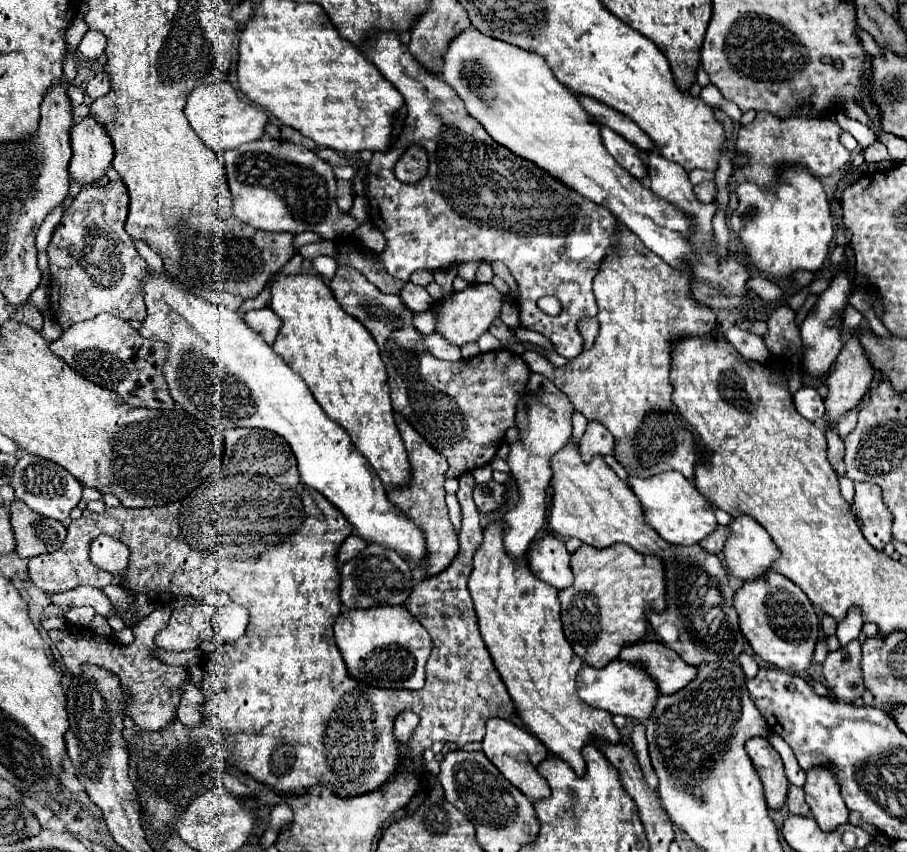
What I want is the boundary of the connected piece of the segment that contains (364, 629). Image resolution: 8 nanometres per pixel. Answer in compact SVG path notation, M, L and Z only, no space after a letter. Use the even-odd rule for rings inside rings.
M380 606L368 610L342 610L334 622L334 638L348 676L376 688L420 690L424 666L432 650L426 628L402 606Z

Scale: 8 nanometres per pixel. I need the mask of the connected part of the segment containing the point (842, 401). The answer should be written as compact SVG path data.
M852 336L844 344L840 356L836 358L836 362L830 368L830 376L826 378L826 386L828 386L828 396L824 398L824 406L826 406L824 424L826 426L836 426L852 408L858 406L858 402L864 398L864 394L870 388L872 376L874 376L874 368L872 368L872 364L868 364L868 358L864 356L860 340L856 336Z

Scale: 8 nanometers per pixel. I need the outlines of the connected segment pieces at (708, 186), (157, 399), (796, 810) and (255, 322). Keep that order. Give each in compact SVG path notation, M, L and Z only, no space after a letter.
M702 182L702 184L694 186L694 192L696 192L698 200L702 200L704 204L708 204L708 202L714 202L716 186L714 186L714 182Z
M98 314L92 320L74 324L62 334L62 338L50 344L50 350L80 376L102 388L118 392L130 406L174 408L174 400L168 394L168 384L162 374L168 344L140 336L138 330L118 316Z
M790 786L788 788L788 810L792 814L800 814L800 816L810 816L810 806L806 804L804 800L804 790L802 788L796 788L796 786Z
M262 308L262 310L252 310L244 314L244 320L250 328L254 328L268 344L272 344L278 336L278 330L282 326L282 320L270 310L270 308Z

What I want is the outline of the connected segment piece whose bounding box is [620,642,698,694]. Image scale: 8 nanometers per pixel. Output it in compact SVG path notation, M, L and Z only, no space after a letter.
M660 642L626 646L620 652L620 660L642 664L644 670L656 680L662 694L674 694L682 690L686 684L690 684L690 680L694 680L694 676L698 676L696 666L686 664L674 650Z

